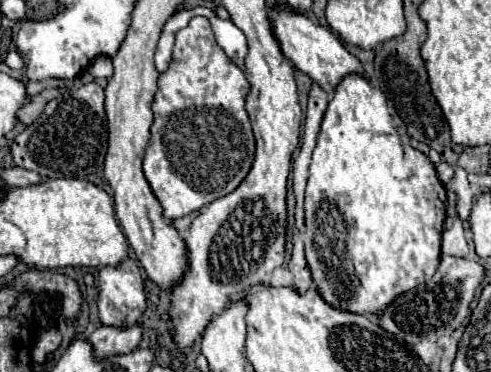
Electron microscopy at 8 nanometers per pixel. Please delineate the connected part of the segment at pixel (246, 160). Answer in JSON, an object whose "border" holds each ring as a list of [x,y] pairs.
{"border":[[[192,17],[190,23],[176,33],[170,67],[158,79],[158,97],[152,103],[154,123],[142,161],[144,177],[162,205],[164,219],[178,219],[202,209],[214,199],[234,191],[248,175],[254,161],[254,135],[244,109],[248,91],[250,83],[216,45],[206,17]]]}

